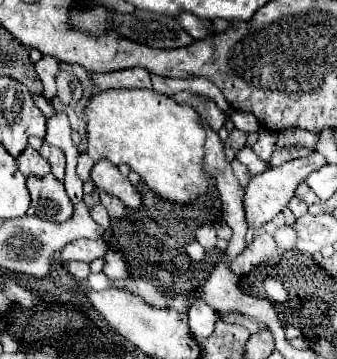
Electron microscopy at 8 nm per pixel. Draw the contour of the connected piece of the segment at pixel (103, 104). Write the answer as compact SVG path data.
M114 89L94 93L84 111L88 123L88 151L80 155L76 167L84 183L90 181L92 165L98 159L108 159L112 163L126 163L156 195L172 203L188 205L210 189L216 189L222 197L226 221L234 231L228 245L236 249L246 247L248 227L242 211L244 187L232 173L218 133L214 133L190 105L180 105L172 97L148 89Z

